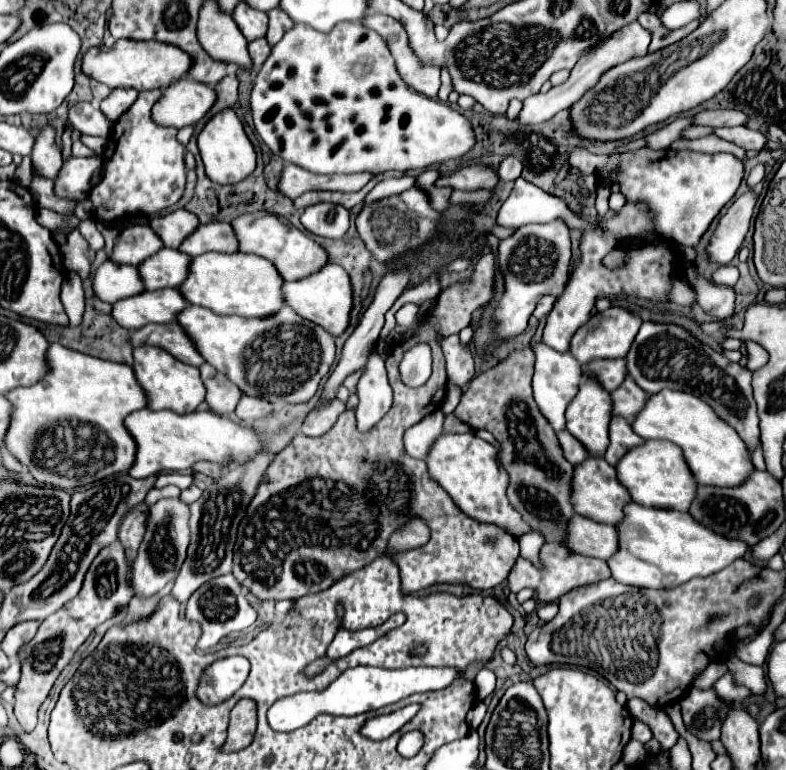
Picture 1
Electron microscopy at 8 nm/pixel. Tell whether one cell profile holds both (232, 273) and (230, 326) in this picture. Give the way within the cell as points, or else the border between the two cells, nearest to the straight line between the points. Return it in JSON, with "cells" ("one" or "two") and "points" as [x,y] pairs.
{"cells":"two","points":[[188,304],[206,307],[217,315],[240,315],[241,317],[259,319],[272,317],[286,304]]}

